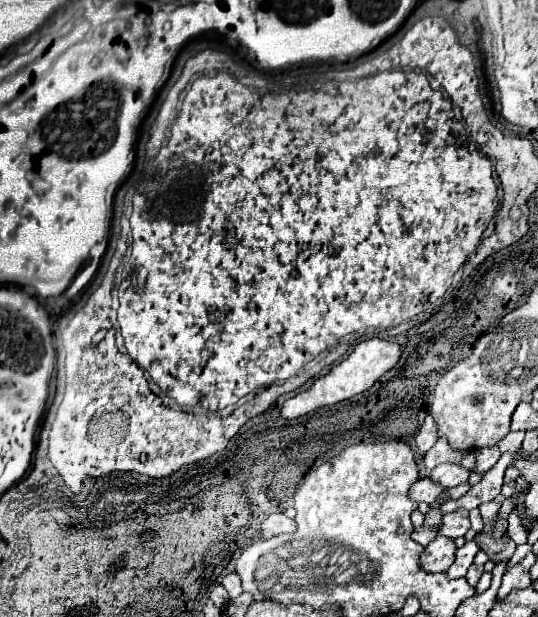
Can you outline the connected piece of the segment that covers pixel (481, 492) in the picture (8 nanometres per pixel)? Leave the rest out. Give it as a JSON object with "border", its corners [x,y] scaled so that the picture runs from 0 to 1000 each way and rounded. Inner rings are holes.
{"border":[[[950,734],[931,737],[931,744],[924,747],[924,754],[920,754],[916,760],[909,760],[909,763],[898,770],[898,776],[894,776],[887,786],[879,786],[861,806],[827,812],[827,815],[820,818],[820,831],[827,835],[827,831],[838,831],[838,828],[846,828],[846,825],[857,825],[857,822],[861,822],[861,825],[883,825],[883,822],[890,822],[894,815],[916,812],[916,809],[928,802],[928,796],[931,796],[935,767],[939,767],[939,760],[950,754],[950,747],[954,747],[954,737],[950,737]]]}

